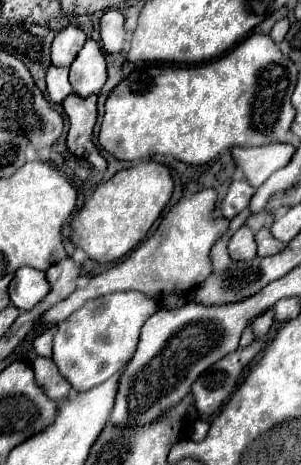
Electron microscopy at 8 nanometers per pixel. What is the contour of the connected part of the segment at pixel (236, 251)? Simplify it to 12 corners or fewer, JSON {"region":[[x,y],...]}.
{"region":[[240,227],[228,241],[232,259],[256,257],[254,231]]}

